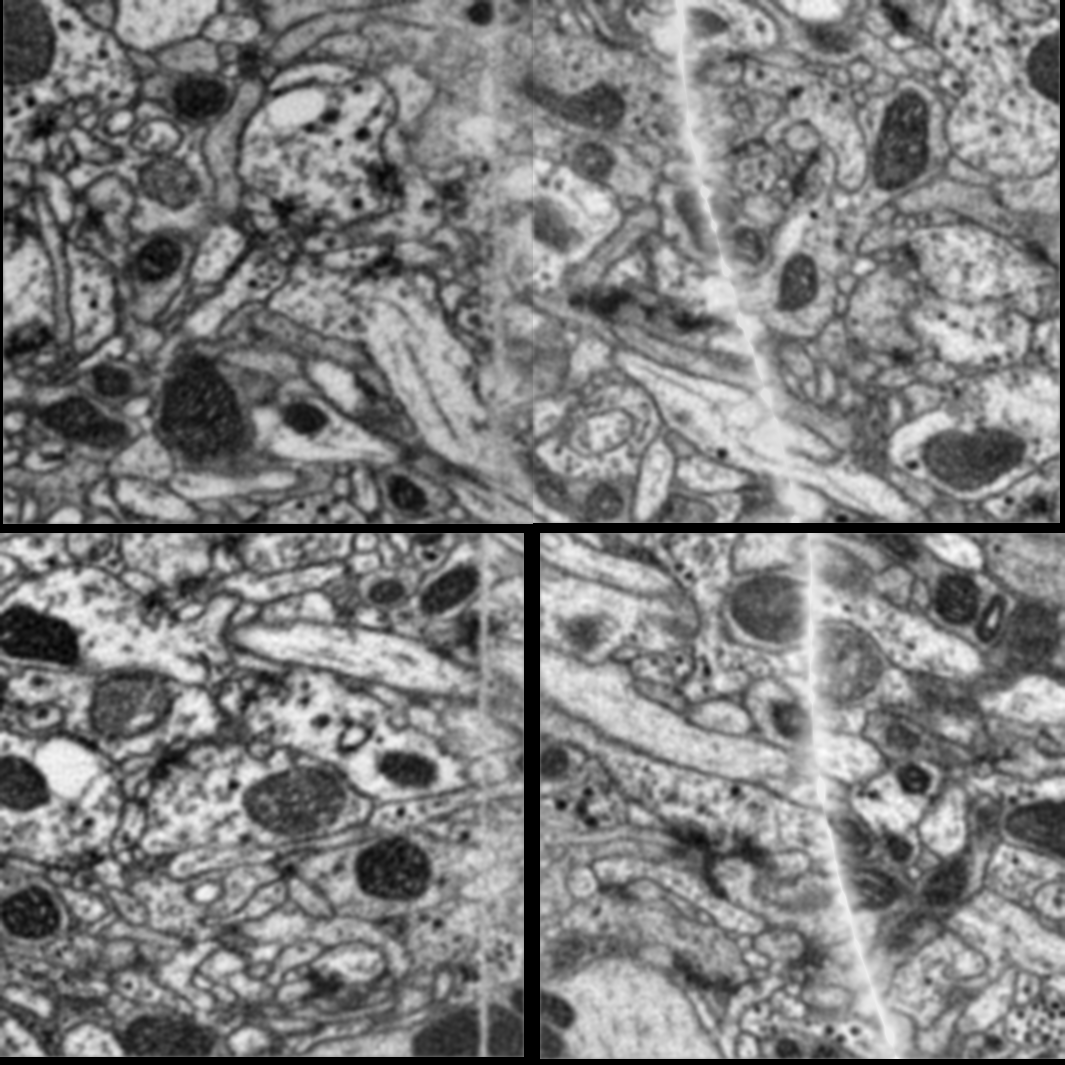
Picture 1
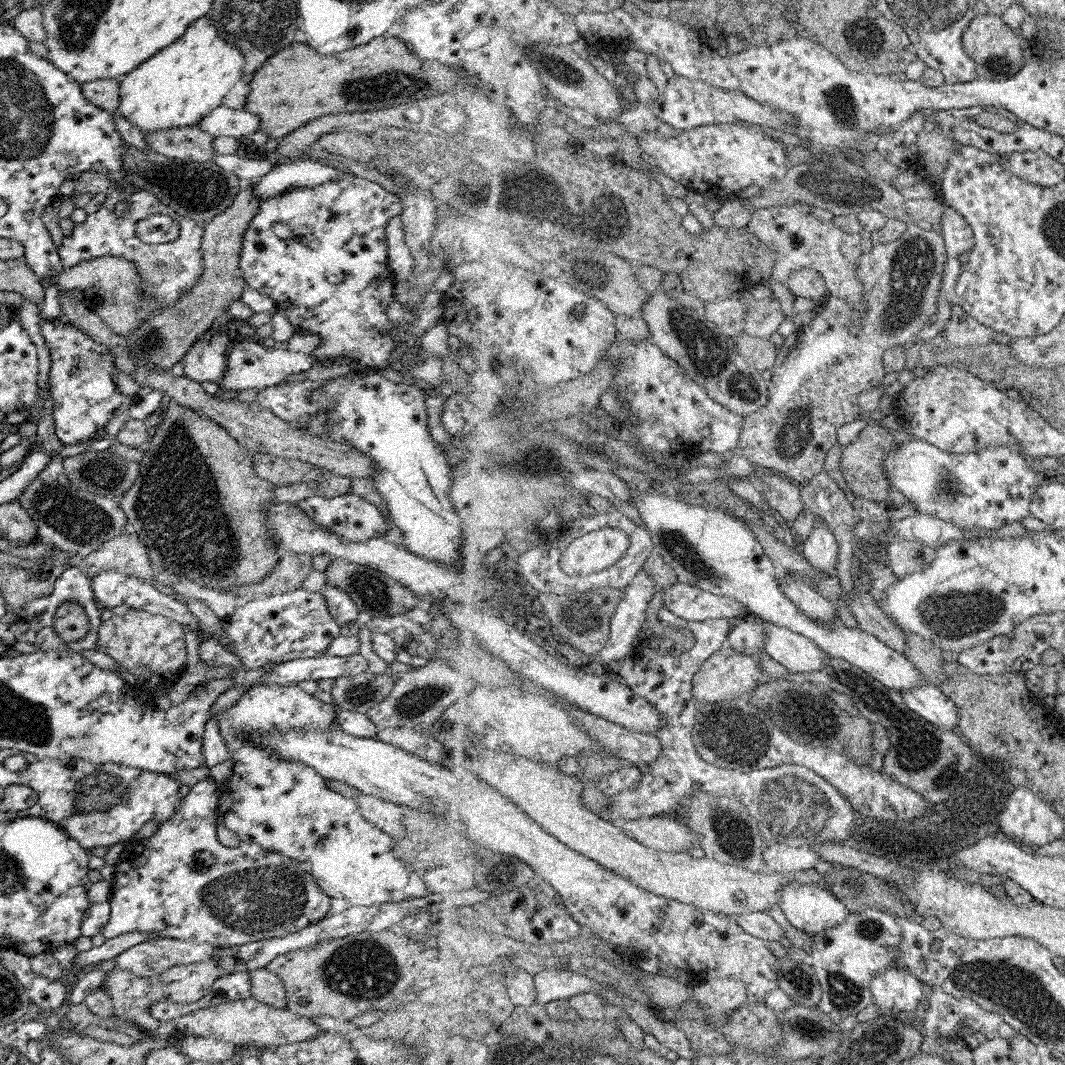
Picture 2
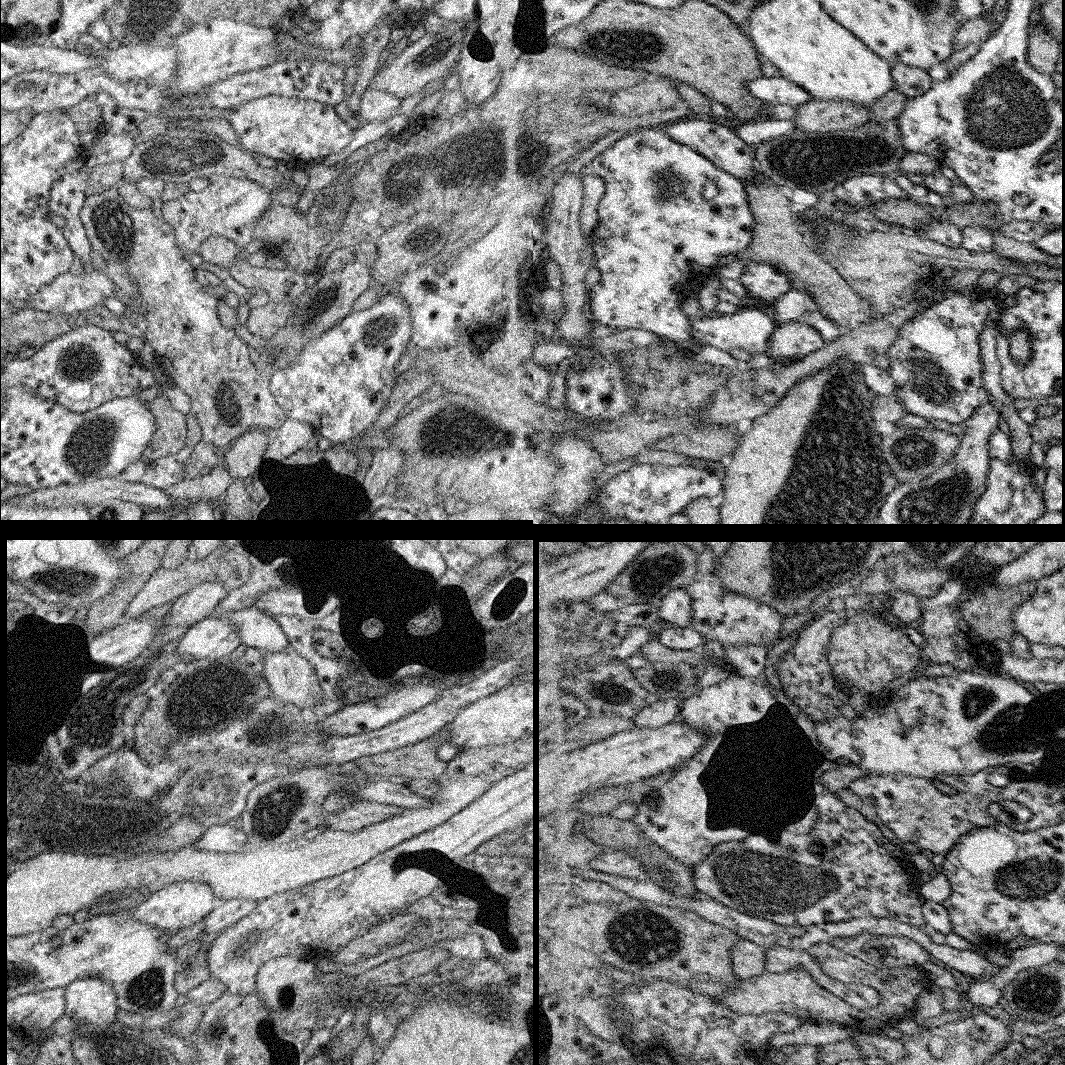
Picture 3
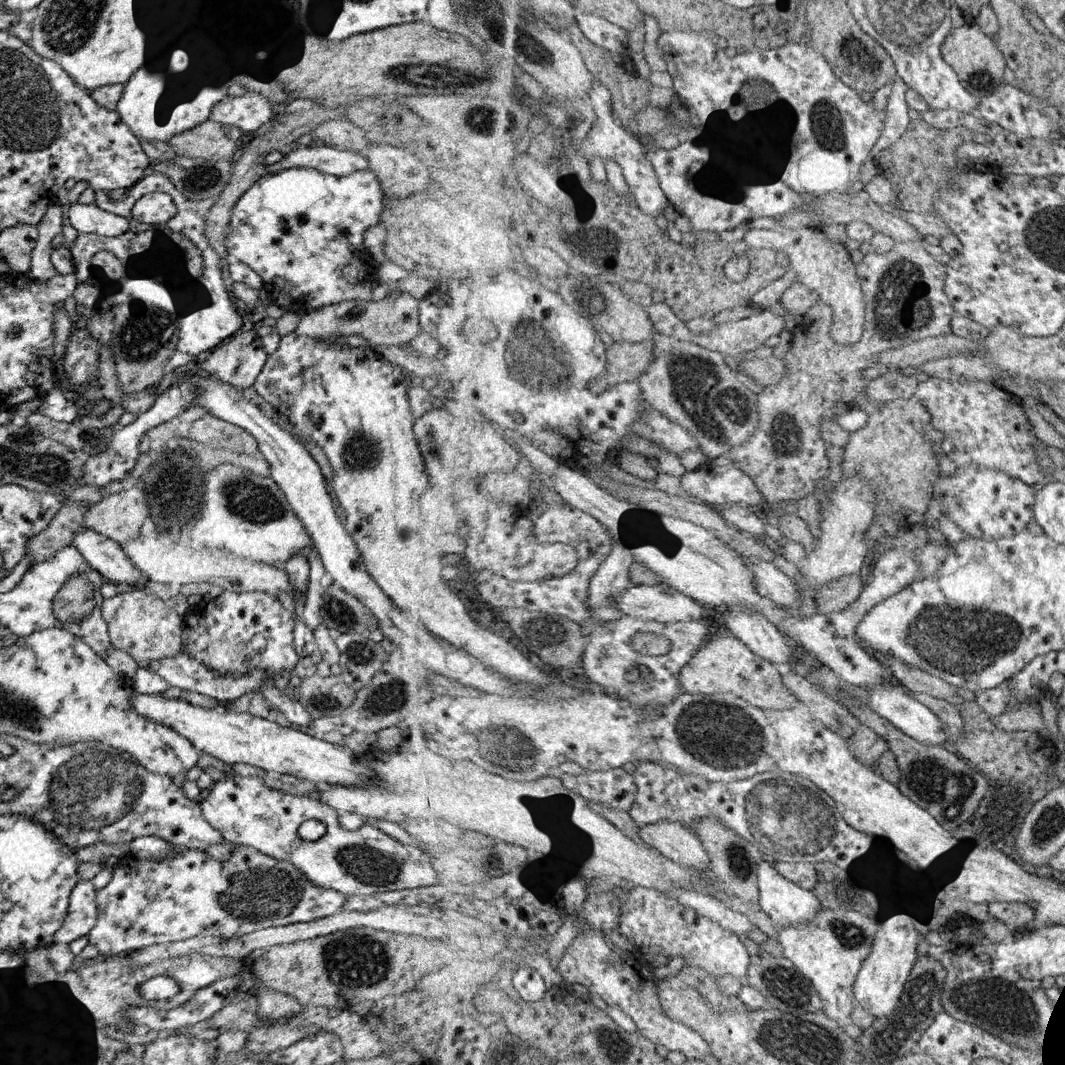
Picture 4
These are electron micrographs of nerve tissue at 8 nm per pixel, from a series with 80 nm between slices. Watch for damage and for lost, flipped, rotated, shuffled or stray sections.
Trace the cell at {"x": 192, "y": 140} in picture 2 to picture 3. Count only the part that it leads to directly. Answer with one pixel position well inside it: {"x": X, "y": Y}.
{"x": 830, "y": 116}

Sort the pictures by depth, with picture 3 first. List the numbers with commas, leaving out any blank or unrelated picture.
3, 2, 1, 4

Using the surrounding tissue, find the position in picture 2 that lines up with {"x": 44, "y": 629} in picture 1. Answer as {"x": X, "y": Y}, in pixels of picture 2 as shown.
{"x": 20, "y": 711}

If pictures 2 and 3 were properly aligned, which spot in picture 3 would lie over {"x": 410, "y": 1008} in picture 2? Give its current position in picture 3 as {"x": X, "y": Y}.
{"x": 598, "y": 971}

